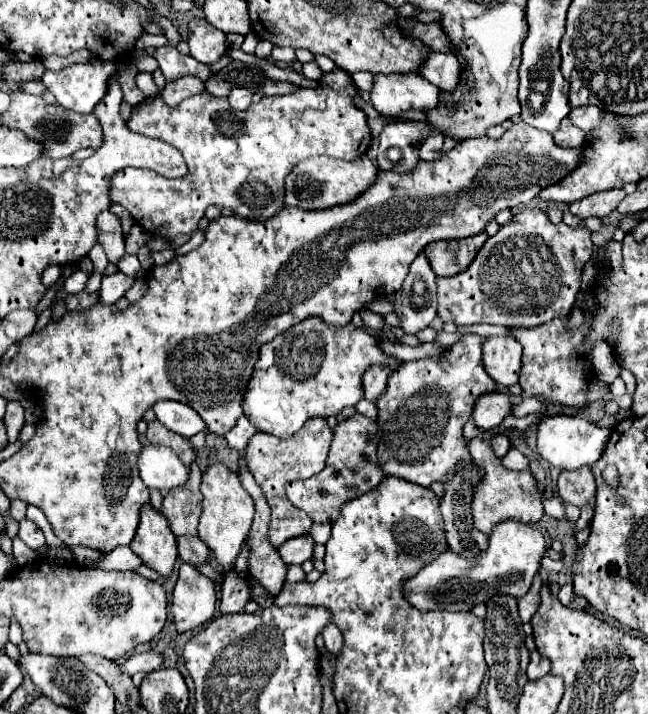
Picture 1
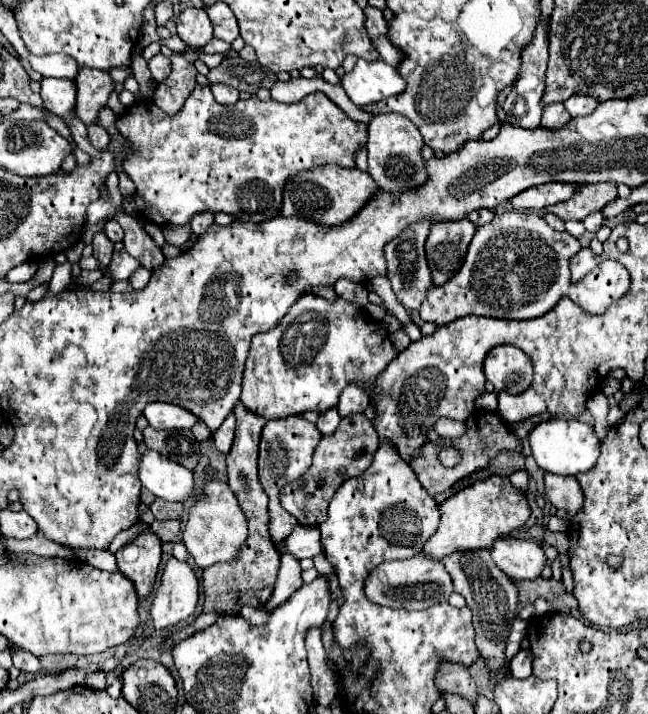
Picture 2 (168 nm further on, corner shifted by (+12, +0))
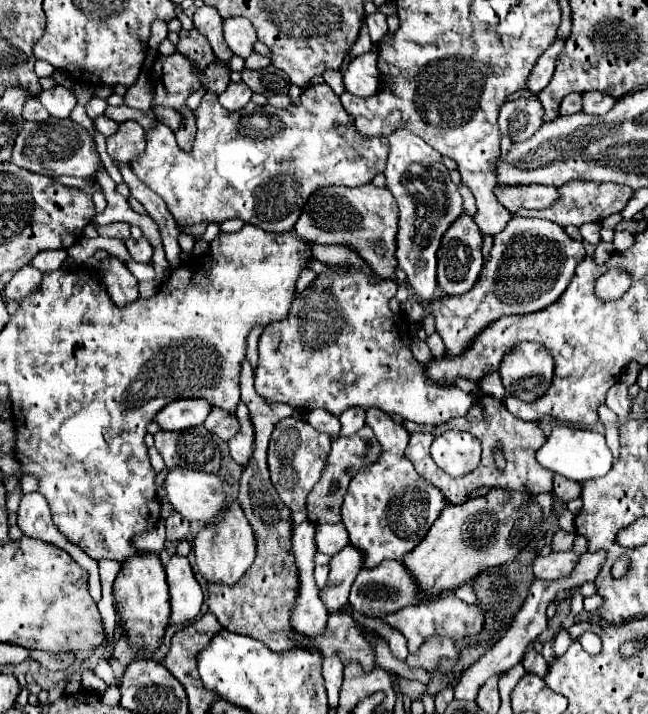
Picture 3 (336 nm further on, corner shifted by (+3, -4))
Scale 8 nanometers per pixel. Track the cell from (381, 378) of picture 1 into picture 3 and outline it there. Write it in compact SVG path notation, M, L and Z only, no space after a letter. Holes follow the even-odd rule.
M349 407L341 417L341 435L353 435L365 425L365 409Z

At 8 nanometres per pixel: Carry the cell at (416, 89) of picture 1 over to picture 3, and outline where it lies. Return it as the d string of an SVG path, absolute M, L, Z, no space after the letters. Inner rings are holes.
M371 51L349 63L347 73L343 75L345 87L349 93L357 97L371 97L383 89L385 81L383 81L377 57L379 57L377 51Z

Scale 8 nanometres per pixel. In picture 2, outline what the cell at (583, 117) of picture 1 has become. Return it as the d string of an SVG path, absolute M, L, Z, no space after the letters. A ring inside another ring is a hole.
M572 95L564 105L572 117L590 115L598 107L598 99L590 97L590 95Z

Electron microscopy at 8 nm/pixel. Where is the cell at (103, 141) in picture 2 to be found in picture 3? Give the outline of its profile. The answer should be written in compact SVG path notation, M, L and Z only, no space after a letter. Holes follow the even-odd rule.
M125 121L119 125L117 133L107 137L107 153L115 161L131 163L145 149L145 131L137 121Z

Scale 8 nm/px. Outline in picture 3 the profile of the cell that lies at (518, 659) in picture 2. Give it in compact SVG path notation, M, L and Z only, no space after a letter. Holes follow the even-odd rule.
M533 647L527 649L527 653L525 653L525 657L523 657L521 663L523 663L523 667L525 667L527 673L533 673L537 677L545 677L545 673L547 673L547 661Z

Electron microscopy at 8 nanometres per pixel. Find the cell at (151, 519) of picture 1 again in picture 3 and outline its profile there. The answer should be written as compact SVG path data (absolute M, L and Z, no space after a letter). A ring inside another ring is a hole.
M135 553L127 561L123 561L121 573L115 579L113 597L129 641L147 649L157 649L169 619L169 591L165 581L165 569L159 555Z

